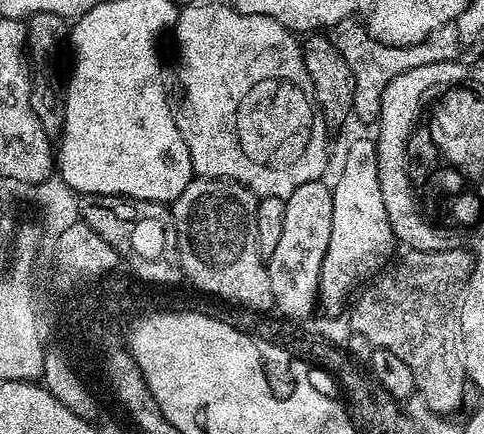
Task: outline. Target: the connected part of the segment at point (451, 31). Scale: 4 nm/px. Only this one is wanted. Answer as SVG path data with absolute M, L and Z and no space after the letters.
M358 17L343 18L333 27L333 41L336 48L345 56L349 68L353 68L355 91L353 92L353 114L363 122L378 123L381 112L381 96L389 84L401 74L409 72L409 68L421 68L425 64L438 62L454 62L460 57L461 43L459 40L459 27L455 22L437 28L423 42L412 46L390 46L381 44L363 25Z

